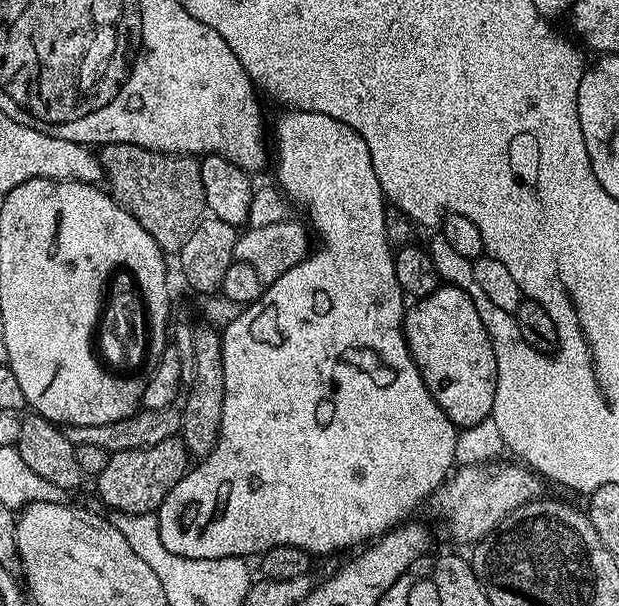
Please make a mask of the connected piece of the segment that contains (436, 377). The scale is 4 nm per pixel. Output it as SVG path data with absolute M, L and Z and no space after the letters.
M438 286L429 296L420 297L417 304L405 313L405 341L413 356L415 366L435 402L447 414L458 429L475 426L492 414L496 390L495 350L491 350L491 338L475 310L475 302L463 290L452 286Z

